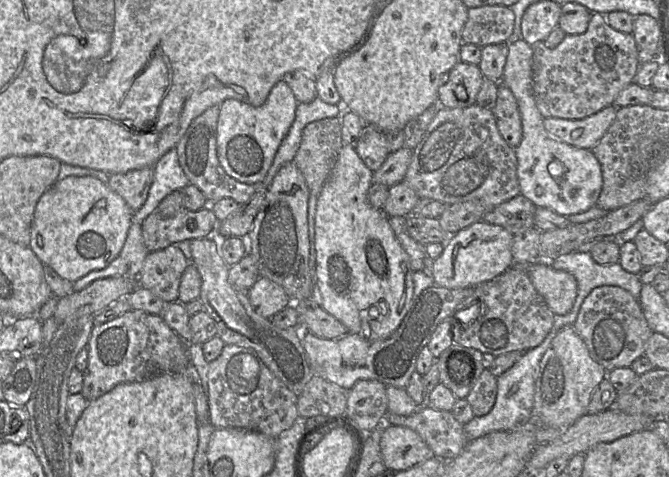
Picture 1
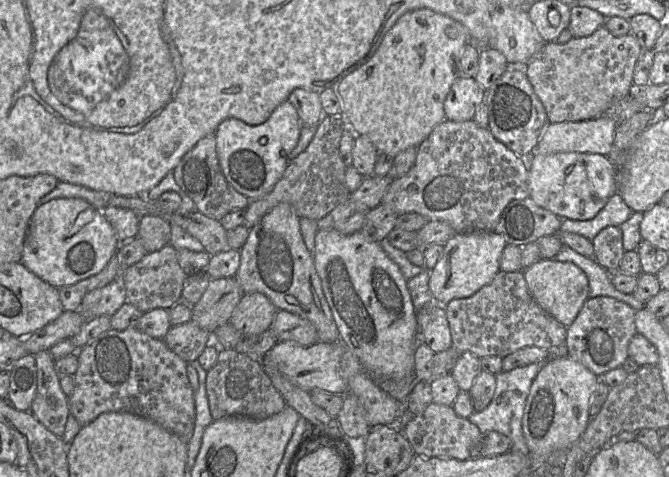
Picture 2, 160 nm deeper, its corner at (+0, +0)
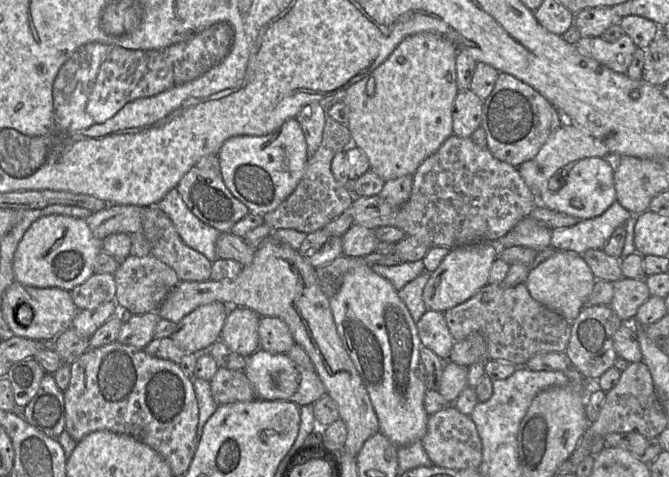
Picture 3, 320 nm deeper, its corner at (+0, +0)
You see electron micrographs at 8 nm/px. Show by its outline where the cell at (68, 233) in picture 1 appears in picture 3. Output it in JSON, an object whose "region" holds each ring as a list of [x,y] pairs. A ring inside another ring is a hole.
{"region":[[[43,216],[32,223],[18,244],[13,258],[14,280],[25,286],[72,291],[94,274],[94,262],[101,251],[102,241],[93,236],[85,219]]]}

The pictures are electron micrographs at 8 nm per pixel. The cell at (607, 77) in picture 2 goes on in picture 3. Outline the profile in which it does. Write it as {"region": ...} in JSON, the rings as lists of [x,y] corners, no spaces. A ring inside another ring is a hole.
{"region":[[[625,33],[614,42],[608,42],[601,36],[582,37],[574,46],[581,55],[593,58],[601,65],[621,74],[627,73],[637,49]]]}

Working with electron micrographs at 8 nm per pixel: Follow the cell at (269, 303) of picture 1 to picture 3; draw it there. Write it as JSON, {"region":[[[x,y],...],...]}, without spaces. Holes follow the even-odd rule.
{"region":[[[230,307],[220,341],[233,352],[249,357],[260,349],[259,321],[260,316],[247,307]]]}

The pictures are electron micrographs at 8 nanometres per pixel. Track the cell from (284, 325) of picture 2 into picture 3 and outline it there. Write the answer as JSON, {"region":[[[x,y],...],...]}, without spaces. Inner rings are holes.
{"region":[[[261,316],[258,335],[260,349],[270,353],[287,354],[295,344],[289,327],[278,317]]]}

